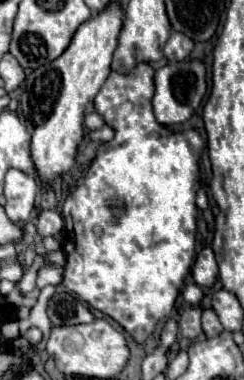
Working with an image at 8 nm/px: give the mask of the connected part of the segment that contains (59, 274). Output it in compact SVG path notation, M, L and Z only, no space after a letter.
M49 267L49 269L41 269L39 277L37 277L37 287L43 289L45 285L59 285L63 279L63 267Z

